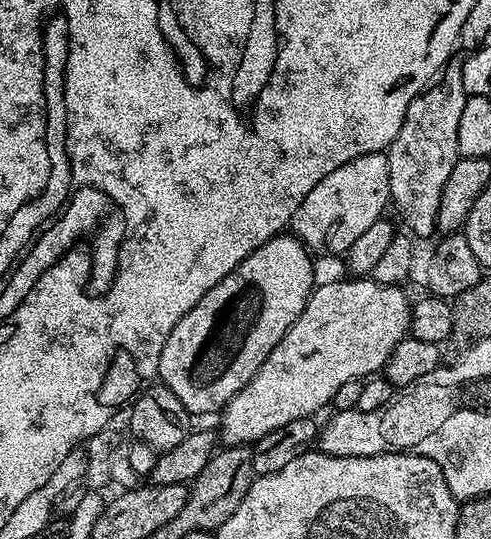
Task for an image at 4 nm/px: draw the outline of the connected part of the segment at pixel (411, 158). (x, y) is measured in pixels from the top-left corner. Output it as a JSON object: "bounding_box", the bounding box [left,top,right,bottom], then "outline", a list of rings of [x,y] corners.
{"bounding_box":[387,78,467,236],"outline":[[[456,78],[441,82],[434,82],[413,98],[395,141],[387,149],[389,198],[414,236],[437,231],[439,197],[443,193],[447,176],[459,158],[459,116],[463,113],[467,96],[463,85]]]}

